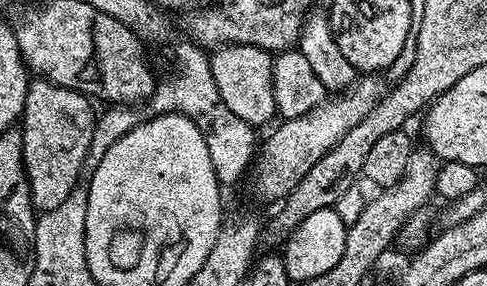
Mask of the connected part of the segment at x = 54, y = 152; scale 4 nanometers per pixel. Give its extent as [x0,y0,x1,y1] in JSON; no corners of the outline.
[22,77,98,212]

